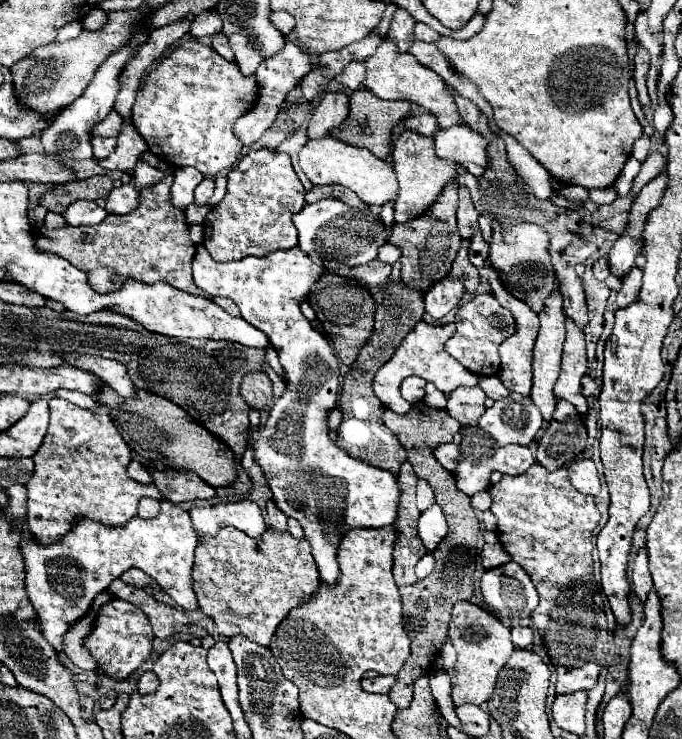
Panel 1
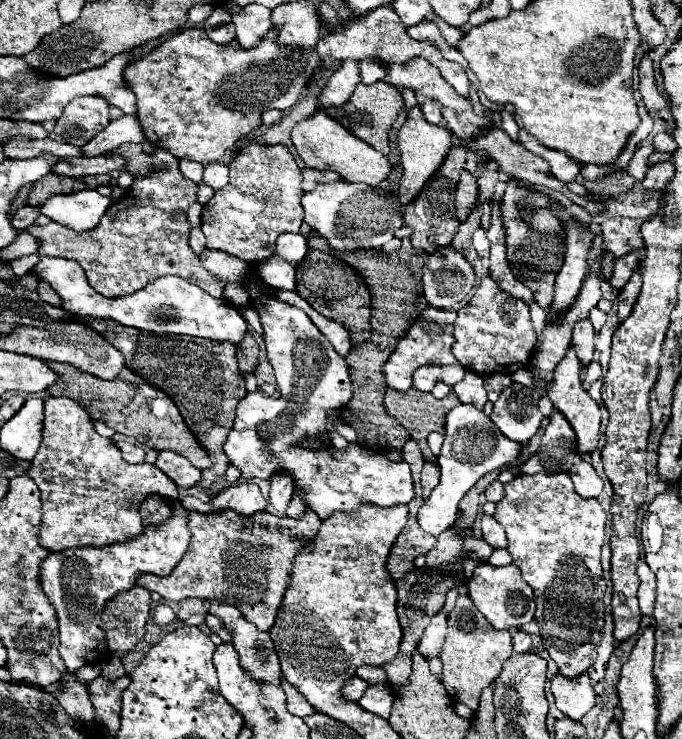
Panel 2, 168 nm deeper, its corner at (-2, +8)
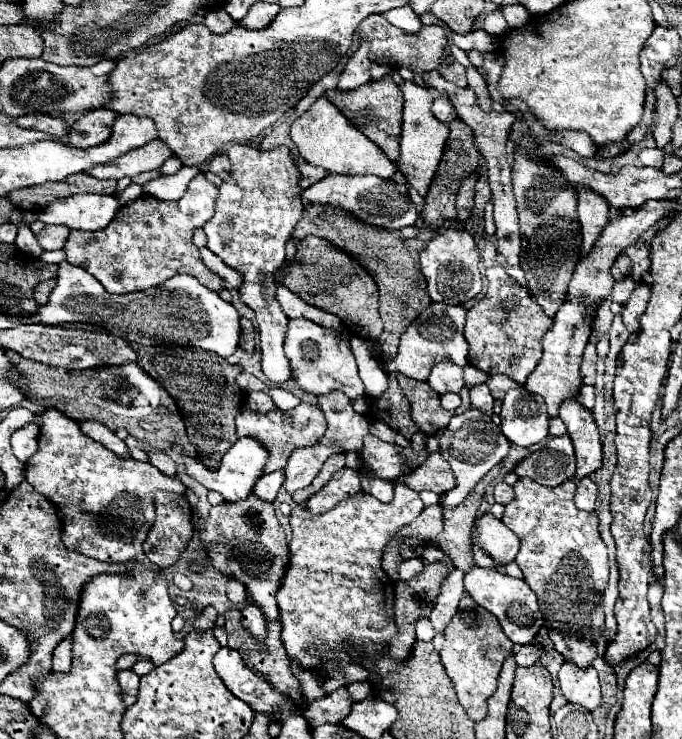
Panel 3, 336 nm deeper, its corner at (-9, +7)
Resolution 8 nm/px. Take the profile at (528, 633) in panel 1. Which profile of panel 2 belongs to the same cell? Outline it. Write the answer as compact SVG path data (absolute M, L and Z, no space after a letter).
M523 630L513 632L513 648L515 652L529 652L531 650L531 636Z

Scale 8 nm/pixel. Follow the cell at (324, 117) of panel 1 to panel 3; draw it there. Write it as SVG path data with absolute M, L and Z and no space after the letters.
M362 41L360 47L356 49L356 53L348 59L346 69L342 71L340 81L338 81L338 89L350 91L350 89L356 89L356 87L360 87L372 79L370 77L372 65L368 59L368 51L370 51L370 41Z

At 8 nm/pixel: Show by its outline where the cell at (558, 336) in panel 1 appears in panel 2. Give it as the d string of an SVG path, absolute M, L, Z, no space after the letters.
M573 226L567 230L567 250L565 250L565 262L563 262L563 268L559 270L557 278L555 278L555 294L553 294L553 304L549 308L549 324L557 326L563 318L563 314L567 312L567 308L571 308L571 304L575 304L575 296L579 294L579 288L583 284L583 278L587 274L587 252L591 248L591 242L593 242L593 234L587 230L587 228L579 228L579 226Z

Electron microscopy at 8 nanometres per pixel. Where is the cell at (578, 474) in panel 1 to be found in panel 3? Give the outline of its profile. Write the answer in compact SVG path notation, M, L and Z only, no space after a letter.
M584 477L576 485L578 485L576 495L574 495L576 507L582 511L594 511L594 507L596 507L596 483L590 481L588 477Z

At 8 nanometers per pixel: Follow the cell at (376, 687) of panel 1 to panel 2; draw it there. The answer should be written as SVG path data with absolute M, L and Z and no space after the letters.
M353 676L353 678L345 684L345 688L343 688L343 696L345 696L347 700L359 700L359 698L365 694L365 690L367 690L369 686L371 686L371 684L365 682L363 678Z

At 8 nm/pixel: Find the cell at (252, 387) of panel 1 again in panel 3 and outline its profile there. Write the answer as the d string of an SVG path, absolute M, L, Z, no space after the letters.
M242 317L240 319L240 327L242 327L242 335L240 335L240 347L248 353L254 353L254 325L250 319Z

